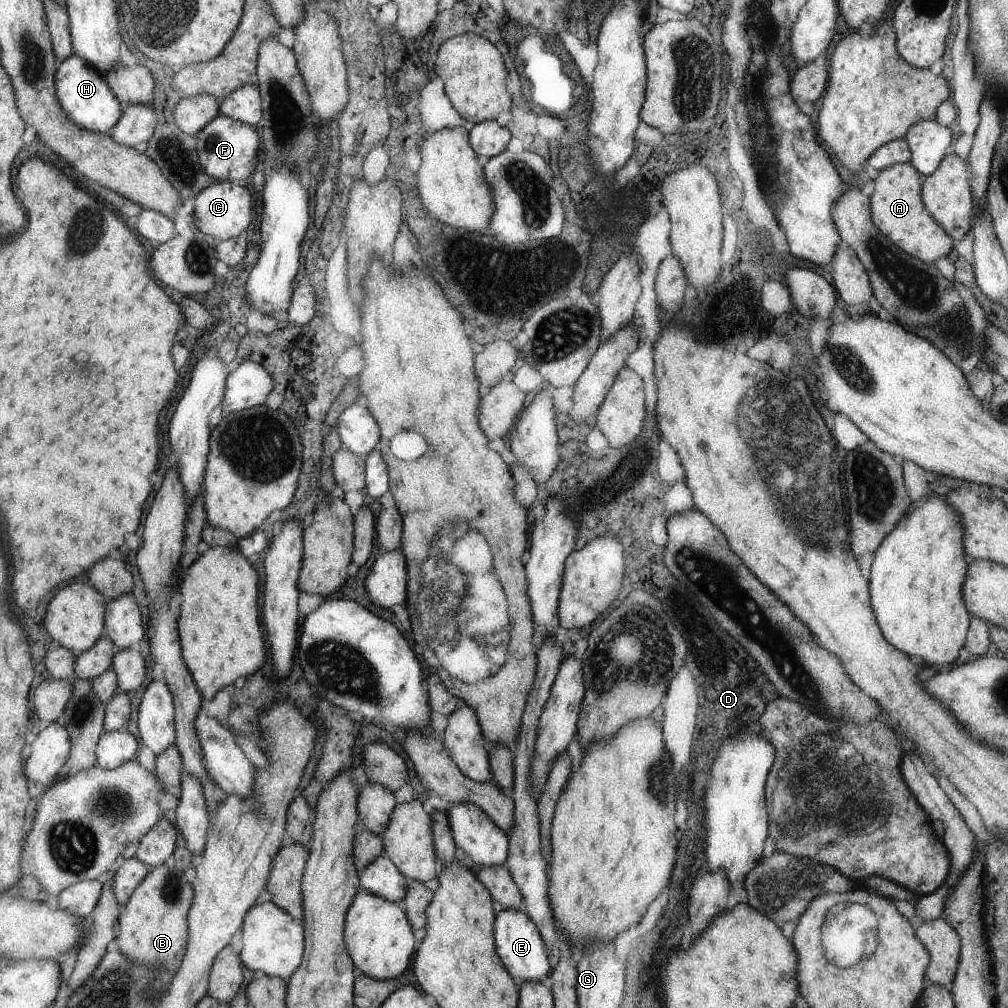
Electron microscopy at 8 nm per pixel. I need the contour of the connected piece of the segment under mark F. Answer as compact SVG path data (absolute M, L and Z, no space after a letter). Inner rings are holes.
M220 114L211 120L202 131L197 132L196 138L198 152L200 152L200 164L208 176L217 181L231 180L234 183L236 180L246 180L254 172L260 142L252 126Z

